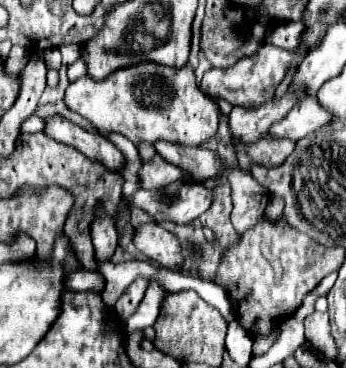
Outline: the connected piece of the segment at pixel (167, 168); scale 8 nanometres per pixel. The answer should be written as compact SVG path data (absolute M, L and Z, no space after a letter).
M155 156L153 162L143 164L139 178L141 178L143 188L157 188L157 186L165 186L169 182L183 178L183 172L173 164L167 164L163 158Z

